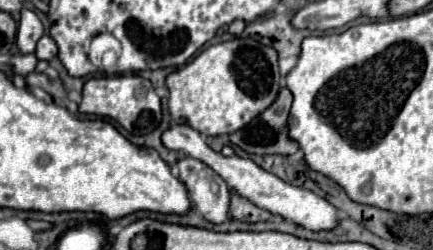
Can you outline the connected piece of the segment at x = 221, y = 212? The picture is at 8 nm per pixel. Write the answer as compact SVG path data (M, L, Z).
M189 156L177 162L175 172L185 184L193 206L205 220L219 224L229 218L229 188L219 174L201 160Z

